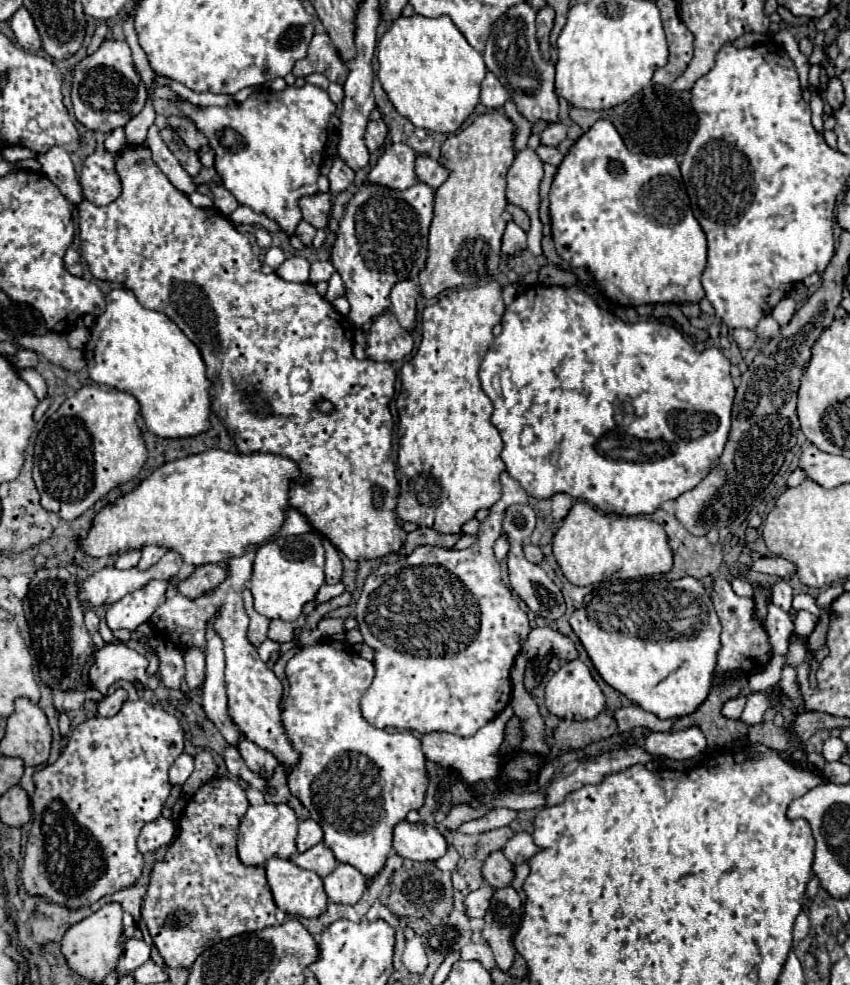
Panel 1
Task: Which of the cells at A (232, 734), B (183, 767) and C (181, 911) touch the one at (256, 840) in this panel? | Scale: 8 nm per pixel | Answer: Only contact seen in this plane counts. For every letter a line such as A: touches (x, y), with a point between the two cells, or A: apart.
A: apart
B: apart
C: touches (236, 842)

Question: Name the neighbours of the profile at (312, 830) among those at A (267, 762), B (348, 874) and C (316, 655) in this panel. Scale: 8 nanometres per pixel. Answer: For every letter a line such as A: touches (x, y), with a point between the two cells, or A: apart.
A: apart
B: apart
C: touches (320, 827)

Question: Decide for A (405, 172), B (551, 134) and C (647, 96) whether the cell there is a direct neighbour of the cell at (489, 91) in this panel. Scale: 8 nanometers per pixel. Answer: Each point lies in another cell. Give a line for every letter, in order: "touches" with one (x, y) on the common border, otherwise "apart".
A: apart
B: apart
C: apart

